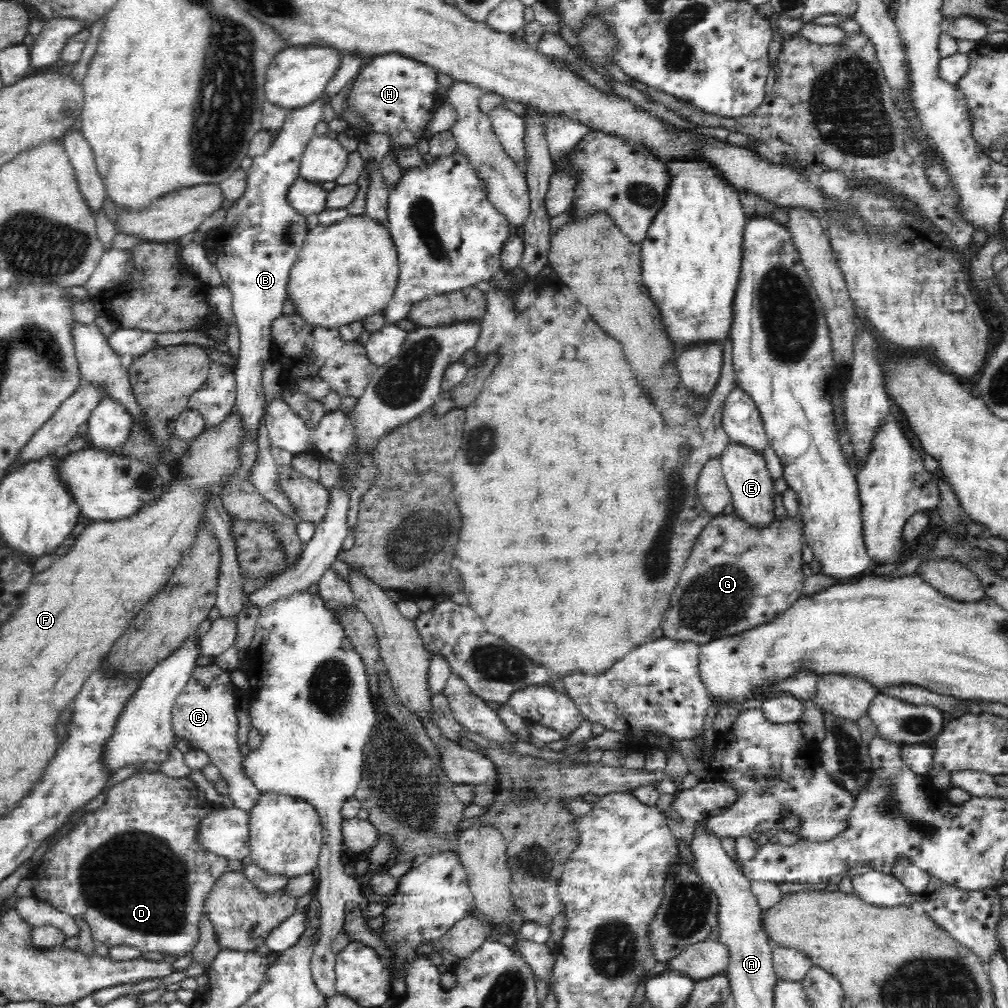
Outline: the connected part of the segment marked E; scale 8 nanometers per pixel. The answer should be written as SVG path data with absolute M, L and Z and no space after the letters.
M729 444L718 457L723 477L731 494L736 515L751 525L768 525L774 516L774 480L770 477L763 455L746 445Z

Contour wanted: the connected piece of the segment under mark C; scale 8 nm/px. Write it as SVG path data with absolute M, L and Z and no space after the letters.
M211 662L195 666L186 686L179 692L172 707L171 721L175 736L184 739L192 749L204 750L211 763L220 769L221 778L227 783L234 807L248 813L248 808L260 800L262 794L252 780L244 774L244 748L238 742L239 719L236 716L236 697L239 689L232 684L230 672L221 670Z

